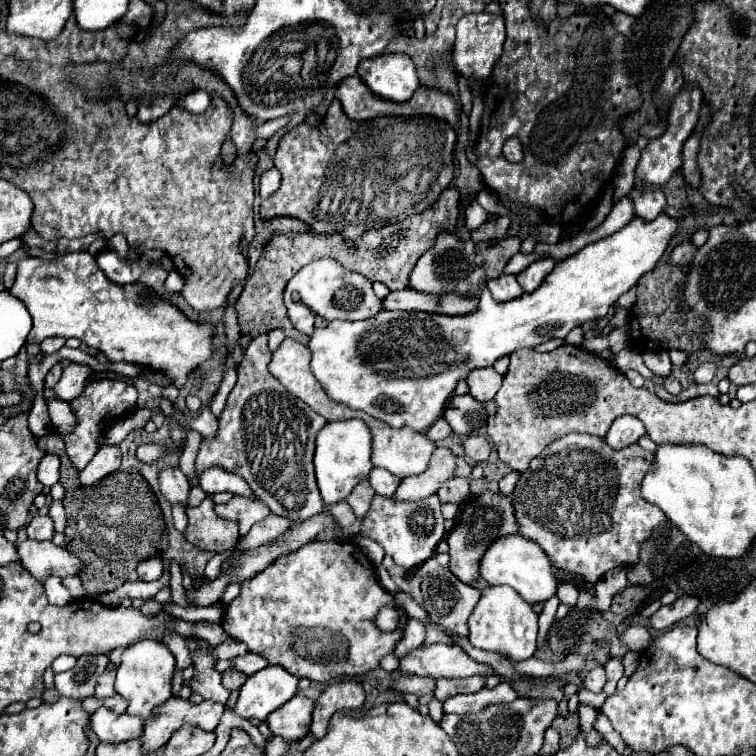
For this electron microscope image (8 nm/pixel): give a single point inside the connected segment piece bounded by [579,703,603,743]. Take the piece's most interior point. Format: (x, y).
(587, 714)

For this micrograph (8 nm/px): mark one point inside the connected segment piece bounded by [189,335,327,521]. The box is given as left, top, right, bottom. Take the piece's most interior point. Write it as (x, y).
(266, 435)

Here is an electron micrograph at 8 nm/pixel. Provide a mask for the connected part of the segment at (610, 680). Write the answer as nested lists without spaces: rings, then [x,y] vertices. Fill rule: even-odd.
[[[611,657],[607,663],[605,663],[605,671],[607,671],[607,685],[605,685],[605,693],[607,695],[613,695],[615,693],[615,685],[617,681],[623,677],[623,657]]]

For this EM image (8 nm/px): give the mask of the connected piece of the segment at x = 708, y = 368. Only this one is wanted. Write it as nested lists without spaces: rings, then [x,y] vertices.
[[[703,363],[697,371],[695,371],[695,381],[697,383],[709,383],[713,379],[717,371],[717,363]]]

